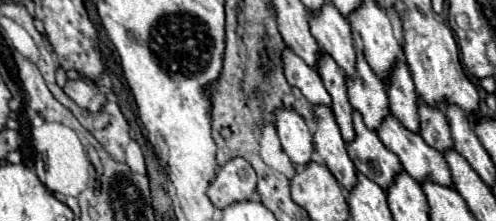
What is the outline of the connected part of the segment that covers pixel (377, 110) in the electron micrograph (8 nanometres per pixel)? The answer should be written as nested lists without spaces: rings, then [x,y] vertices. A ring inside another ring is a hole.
[[[357,52],[355,70],[355,78],[347,78],[347,94],[351,106],[361,112],[365,126],[375,130],[375,126],[383,120],[383,114],[389,110],[387,92],[383,90],[383,80],[379,80],[379,76],[371,70],[361,52]]]

